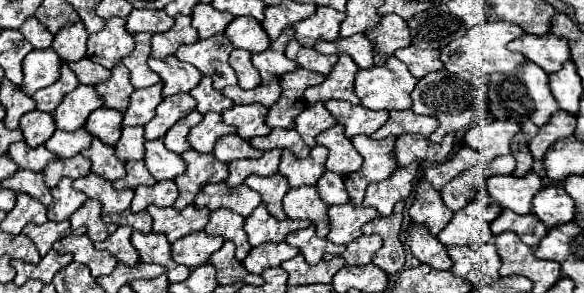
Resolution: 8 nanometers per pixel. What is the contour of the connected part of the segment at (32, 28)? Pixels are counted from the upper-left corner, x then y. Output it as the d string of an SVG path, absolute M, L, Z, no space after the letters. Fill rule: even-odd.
M30 17L22 27L22 35L34 45L34 49L48 49L52 45L52 35L38 23L36 17Z

